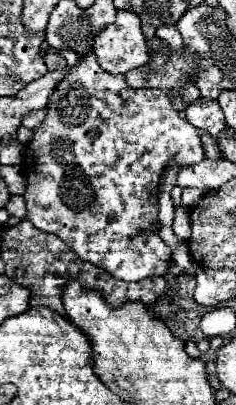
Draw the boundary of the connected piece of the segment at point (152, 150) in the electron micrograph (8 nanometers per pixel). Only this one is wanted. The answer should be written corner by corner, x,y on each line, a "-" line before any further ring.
93,51
87,57
79,59
79,65
73,69
71,77
63,79
59,83
59,89
55,89
55,93
51,95
51,101
47,105
47,119
33,129
33,139
27,143
27,157
23,163
23,171
27,177
27,191
25,191
25,205
27,205
27,219
41,231
45,233
53,233
57,237
61,237
81,259
91,261
93,265
109,271
113,277
123,279
123,281
141,281
147,277
155,277
155,275
167,275
169,269
173,267
171,261
171,247
165,245
165,241
159,237
157,231
157,215
159,215
159,179
163,169
167,167
169,157
177,155
177,165
193,165
199,163
203,159
201,153
201,139
199,139
199,131
197,127
193,127
187,119
183,119
179,115
179,111
173,107
171,99
167,95
163,95
161,89
139,89
133,91
129,89
125,75
111,75
107,71
103,71
99,67
99,63
95,61

